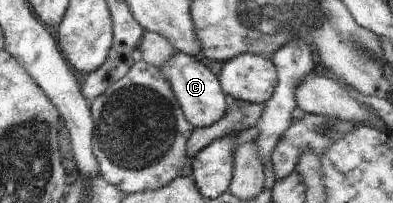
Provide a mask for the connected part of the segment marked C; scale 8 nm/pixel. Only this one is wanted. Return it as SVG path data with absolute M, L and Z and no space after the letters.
M175 53L159 71L167 80L175 99L181 106L185 119L195 127L211 127L216 121L222 120L228 112L230 98L223 93L218 76L197 58L184 53Z

